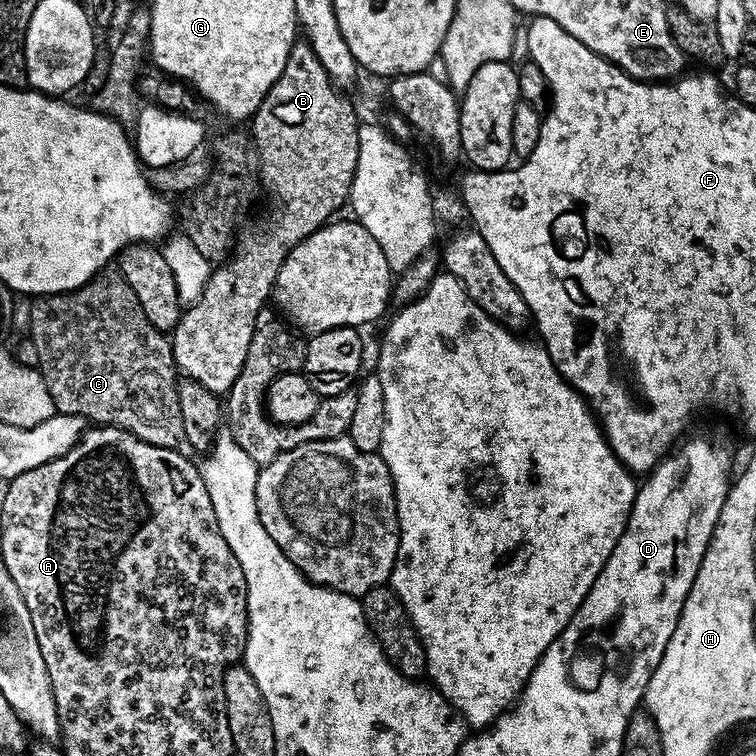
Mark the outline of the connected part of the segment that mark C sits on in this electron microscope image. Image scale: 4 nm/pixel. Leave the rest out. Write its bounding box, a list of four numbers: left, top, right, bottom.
[28,266,184,449]

